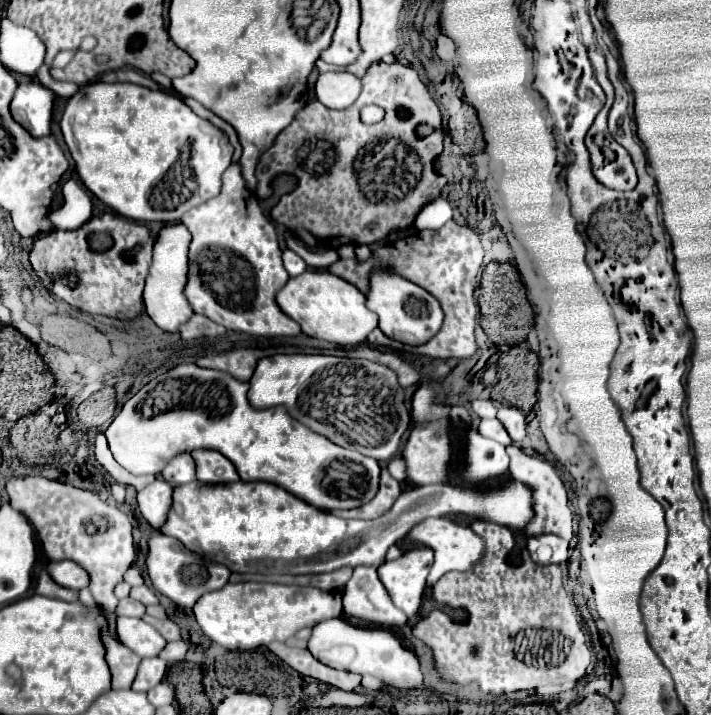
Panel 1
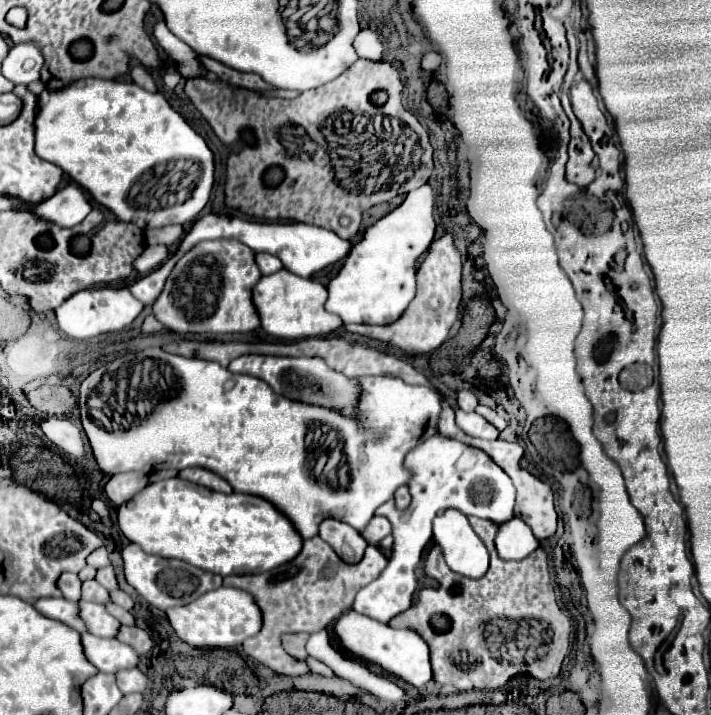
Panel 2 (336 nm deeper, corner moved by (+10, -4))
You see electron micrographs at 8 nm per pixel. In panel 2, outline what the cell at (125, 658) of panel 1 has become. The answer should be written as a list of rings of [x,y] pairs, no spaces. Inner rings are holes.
[[[39,598],[39,600],[35,600],[33,606],[43,616],[67,624],[73,630],[77,630],[79,634],[89,632],[83,618],[79,618],[79,602],[73,602],[67,598]]]

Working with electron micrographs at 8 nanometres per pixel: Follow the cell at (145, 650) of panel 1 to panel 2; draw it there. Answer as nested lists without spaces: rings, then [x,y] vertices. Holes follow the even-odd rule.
[[[83,600],[79,602],[79,606],[81,606],[81,618],[85,620],[91,634],[95,634],[99,638],[117,638],[121,622],[117,618],[113,618],[105,610],[105,606],[93,604],[93,602],[83,602]]]

